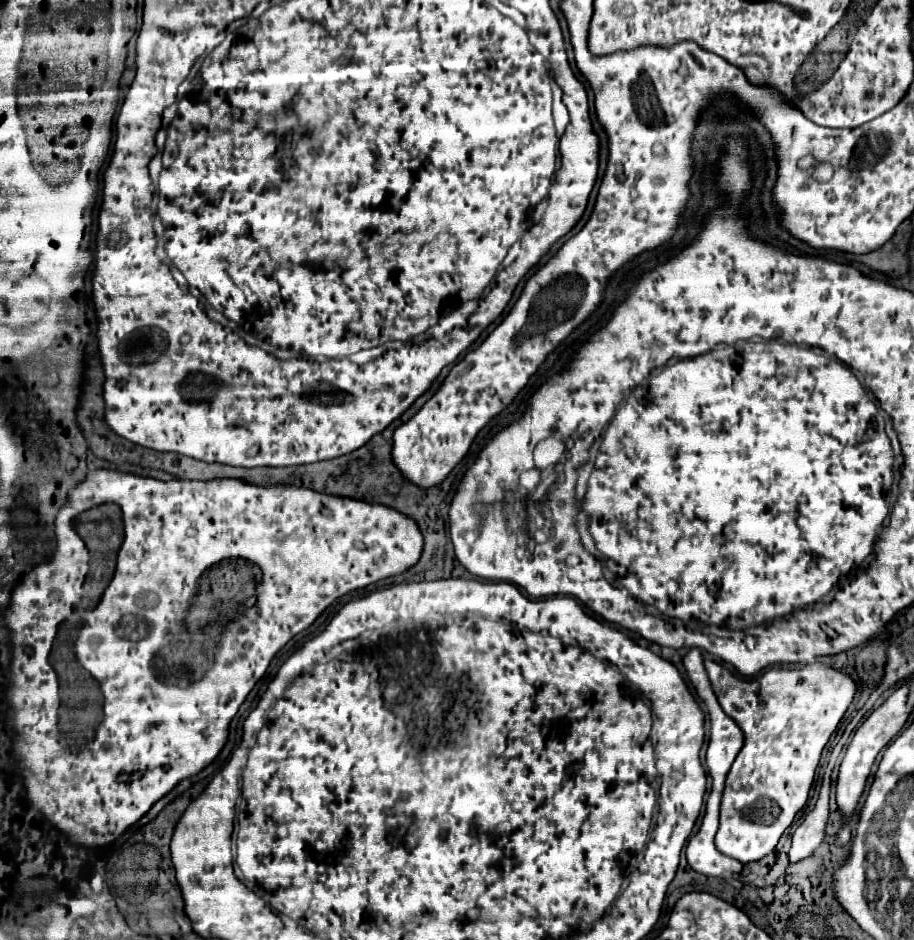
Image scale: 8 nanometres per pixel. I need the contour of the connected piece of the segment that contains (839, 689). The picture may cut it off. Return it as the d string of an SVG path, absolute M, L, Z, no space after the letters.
M707 660L705 666L723 712L735 720L735 724L741 728L745 736L745 744L727 774L715 846L725 856L749 864L761 860L763 856L775 850L781 834L791 826L795 814L807 802L821 752L829 742L831 734L835 732L839 720L847 712L849 704L853 702L857 684L849 674L835 670L833 666L823 662L813 662L807 666L769 668L753 676L753 680L735 676L725 664L715 660Z

